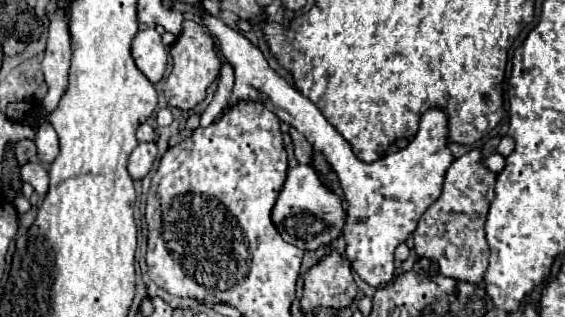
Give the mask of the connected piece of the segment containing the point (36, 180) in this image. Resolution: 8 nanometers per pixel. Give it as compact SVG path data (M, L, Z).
M40 163L22 165L20 177L22 177L22 181L28 181L40 195L44 195L48 191L48 171Z

